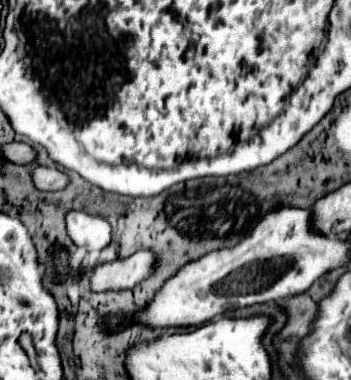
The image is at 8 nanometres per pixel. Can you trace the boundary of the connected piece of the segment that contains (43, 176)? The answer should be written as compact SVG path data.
M36 166L34 184L40 190L64 190L70 184L70 176L60 172L60 170L56 170L56 168Z

